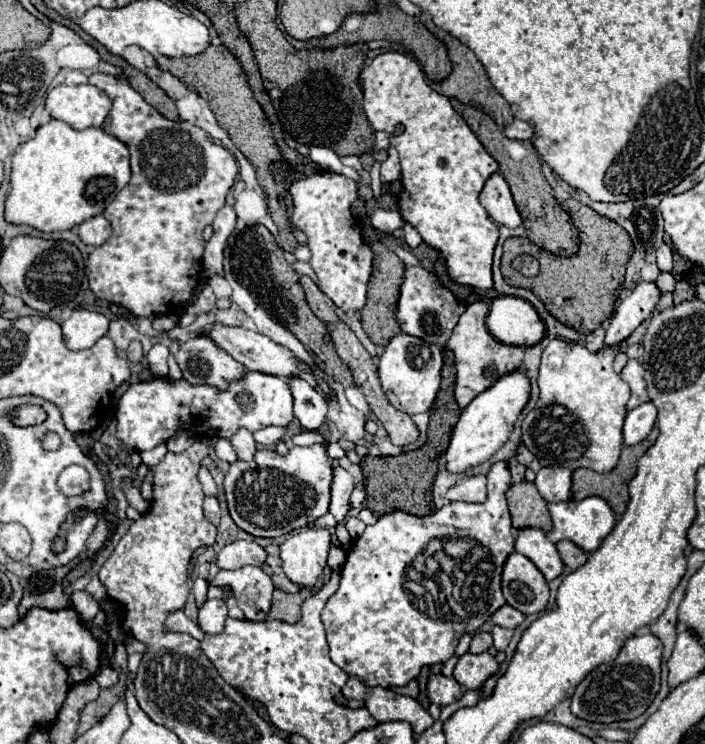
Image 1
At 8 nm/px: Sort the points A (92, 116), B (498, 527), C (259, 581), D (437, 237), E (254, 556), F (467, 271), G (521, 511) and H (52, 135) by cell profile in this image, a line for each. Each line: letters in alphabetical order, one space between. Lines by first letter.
A
B
C
D F
E
G
H

